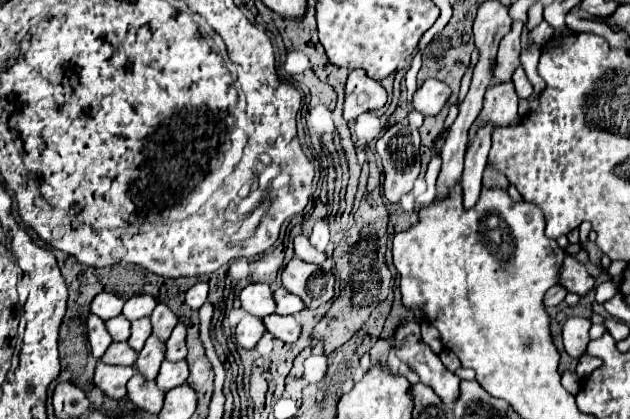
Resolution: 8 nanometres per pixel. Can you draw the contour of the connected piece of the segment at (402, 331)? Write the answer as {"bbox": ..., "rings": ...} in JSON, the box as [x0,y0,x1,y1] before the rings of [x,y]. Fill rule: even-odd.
{"bbox":[394,321,460,403],"rings":[[[402,321],[394,331],[394,349],[400,361],[404,361],[414,373],[418,373],[420,381],[430,385],[440,399],[446,403],[454,403],[458,395],[460,377],[448,371],[440,357],[422,341],[420,323]]]}

